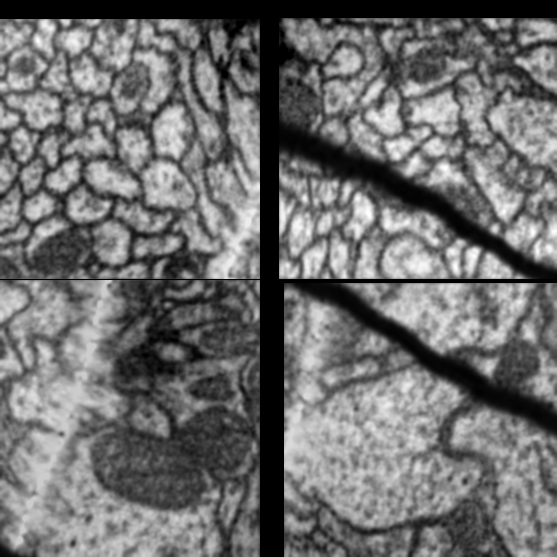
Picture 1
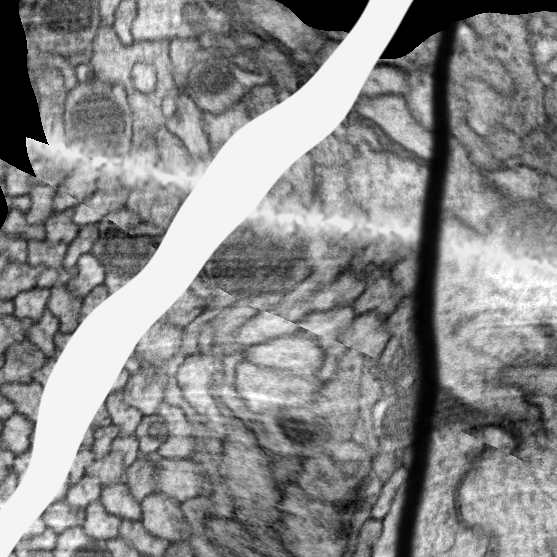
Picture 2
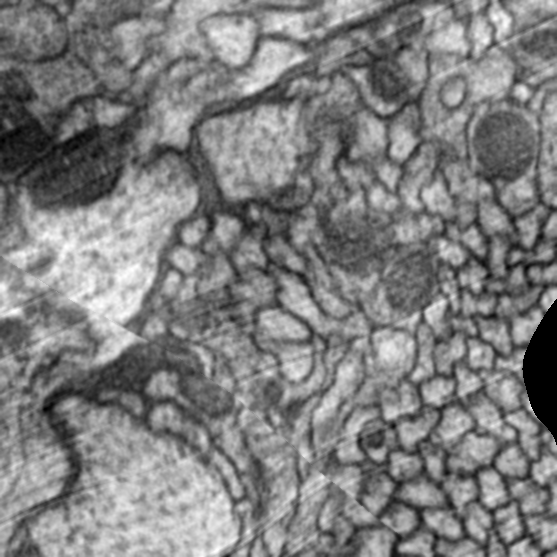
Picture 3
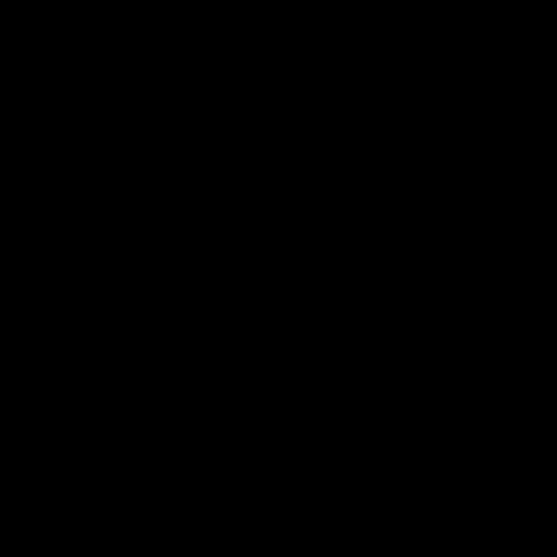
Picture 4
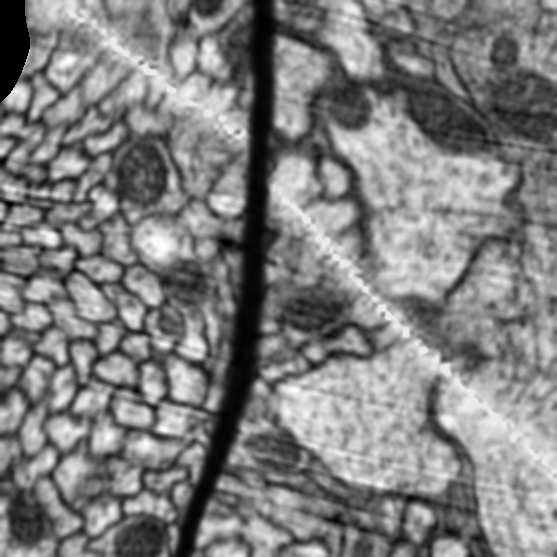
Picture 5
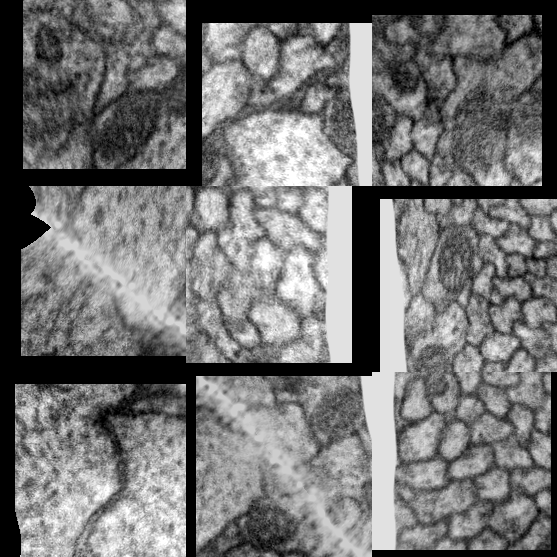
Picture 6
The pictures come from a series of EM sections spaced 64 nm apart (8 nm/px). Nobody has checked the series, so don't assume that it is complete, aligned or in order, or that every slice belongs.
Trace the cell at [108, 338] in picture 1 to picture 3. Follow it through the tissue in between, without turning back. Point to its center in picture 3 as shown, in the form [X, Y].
[129, 34]

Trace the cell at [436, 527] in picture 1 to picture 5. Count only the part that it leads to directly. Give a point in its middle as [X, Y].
[419, 519]

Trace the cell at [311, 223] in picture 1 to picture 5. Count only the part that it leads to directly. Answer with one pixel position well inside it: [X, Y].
[28, 212]

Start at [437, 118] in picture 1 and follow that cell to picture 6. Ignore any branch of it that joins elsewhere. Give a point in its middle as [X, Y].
[402, 137]

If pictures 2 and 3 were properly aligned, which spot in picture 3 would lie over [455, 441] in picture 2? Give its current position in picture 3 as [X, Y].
[83, 417]

